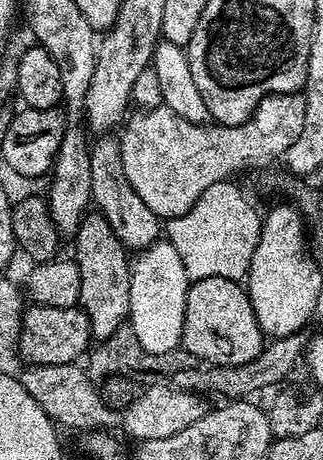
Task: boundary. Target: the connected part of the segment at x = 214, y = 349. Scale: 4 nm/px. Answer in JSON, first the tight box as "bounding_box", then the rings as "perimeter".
{"bounding_box":[182,277,265,365],"perimeter":[[[210,277],[191,281],[185,299],[182,348],[191,353],[196,362],[212,365],[244,365],[265,347],[265,335],[259,329],[257,315],[253,315],[246,288],[238,281]]]}

